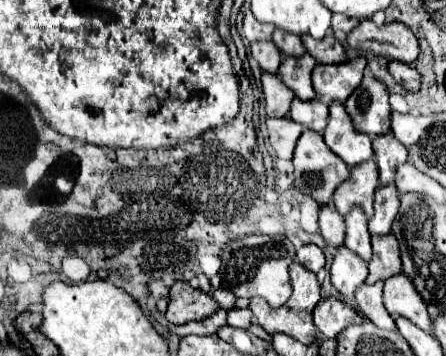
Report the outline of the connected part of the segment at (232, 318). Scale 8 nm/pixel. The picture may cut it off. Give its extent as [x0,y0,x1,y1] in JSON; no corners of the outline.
[228,309,252,329]

